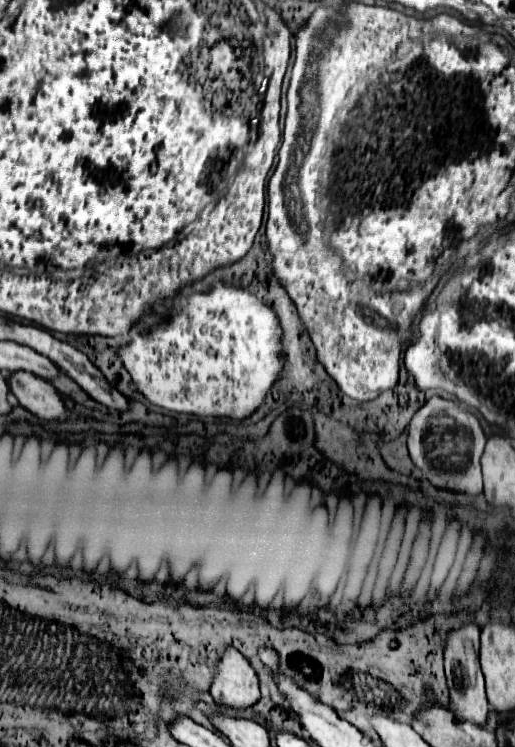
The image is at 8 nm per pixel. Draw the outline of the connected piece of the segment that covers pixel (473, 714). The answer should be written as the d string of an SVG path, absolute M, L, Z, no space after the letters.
M465 624L459 630L449 630L447 642L445 642L445 652L443 652L443 662L445 662L445 674L447 674L447 684L451 692L451 702L455 704L457 718L463 720L473 720L477 724L483 724L489 712L489 702L485 696L485 682L483 674L479 668L479 626L477 624Z

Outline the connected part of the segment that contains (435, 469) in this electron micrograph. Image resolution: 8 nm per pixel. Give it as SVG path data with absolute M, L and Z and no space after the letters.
M431 398L425 406L417 410L409 424L407 448L413 464L425 474L425 478L435 488L469 496L481 494L483 482L479 460L485 448L485 434L481 430L479 420L469 414L465 406L453 400Z

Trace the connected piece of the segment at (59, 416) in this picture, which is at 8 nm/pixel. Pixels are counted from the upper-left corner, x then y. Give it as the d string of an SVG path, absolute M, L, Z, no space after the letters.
M19 370L11 374L9 388L19 404L35 414L39 420L67 420L65 404L59 392L47 380Z

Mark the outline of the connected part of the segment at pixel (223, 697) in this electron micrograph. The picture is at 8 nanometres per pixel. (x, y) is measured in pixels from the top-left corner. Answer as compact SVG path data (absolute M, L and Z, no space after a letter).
M229 646L219 654L209 692L217 704L235 708L253 706L259 700L257 674L239 650Z

